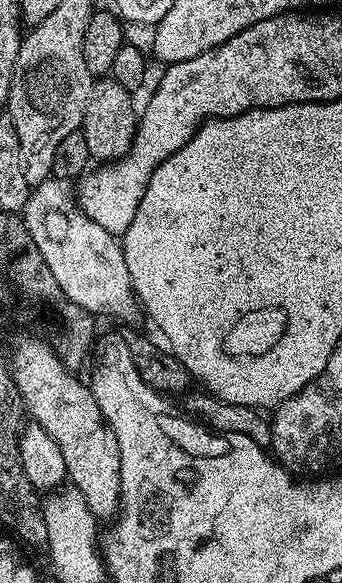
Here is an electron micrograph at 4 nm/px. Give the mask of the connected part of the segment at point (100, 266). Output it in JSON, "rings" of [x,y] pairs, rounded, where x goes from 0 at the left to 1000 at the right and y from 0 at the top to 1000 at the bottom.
{"rings":[[[143,307],[102,316],[91,326],[61,372],[105,427],[117,427],[140,461],[152,461],[164,489],[202,518],[234,523],[278,544],[386,545],[406,537],[409,520],[392,503],[386,475],[374,475],[354,415],[325,396],[257,374],[190,321],[184,312]]]}

